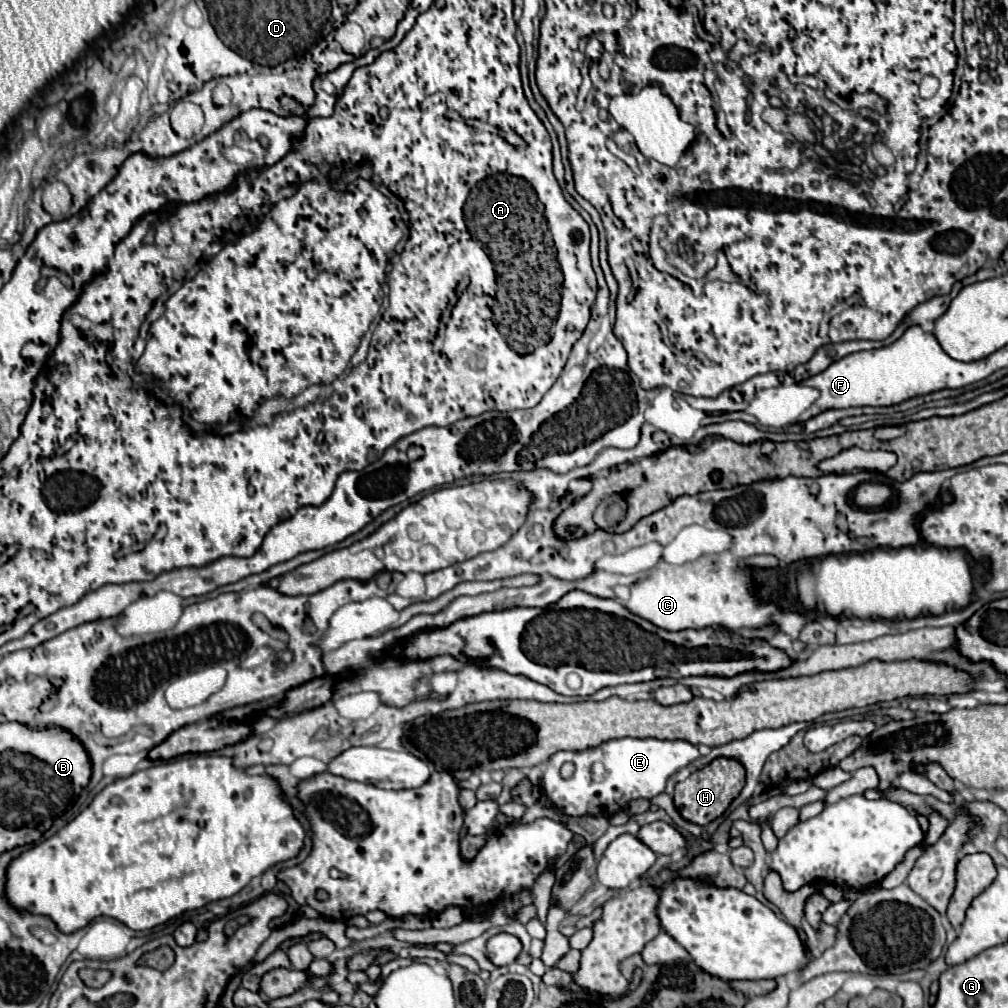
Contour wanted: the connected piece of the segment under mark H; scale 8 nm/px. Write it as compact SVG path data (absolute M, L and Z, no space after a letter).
M722 756L714 758L708 766L704 766L702 770L692 772L686 780L682 780L682 782L676 784L676 790L674 790L676 810L688 822L694 822L694 824L700 824L700 826L710 824L740 794L740 790L744 786L744 780L746 780L744 774L746 774L746 770L744 770L744 766L738 760L734 760L734 758L722 758Z

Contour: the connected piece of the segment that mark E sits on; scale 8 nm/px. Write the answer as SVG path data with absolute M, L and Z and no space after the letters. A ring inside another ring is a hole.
M616 738L606 740L596 748L580 752L556 752L548 758L540 788L552 806L566 816L586 816L602 814L612 816L628 806L636 798L654 798L664 792L666 780L696 760L700 756L698 748L686 740L658 740L658 738ZM574 762L576 770L570 778L560 776L560 764Z

